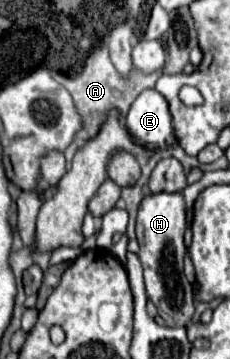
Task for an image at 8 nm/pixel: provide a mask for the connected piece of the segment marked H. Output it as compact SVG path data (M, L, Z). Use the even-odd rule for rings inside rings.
M157 193L141 201L137 215L137 241L139 241L139 259L145 271L145 289L147 297L157 307L159 317L167 327L185 327L195 313L191 283L183 273L183 255L185 255L185 201L181 193Z

